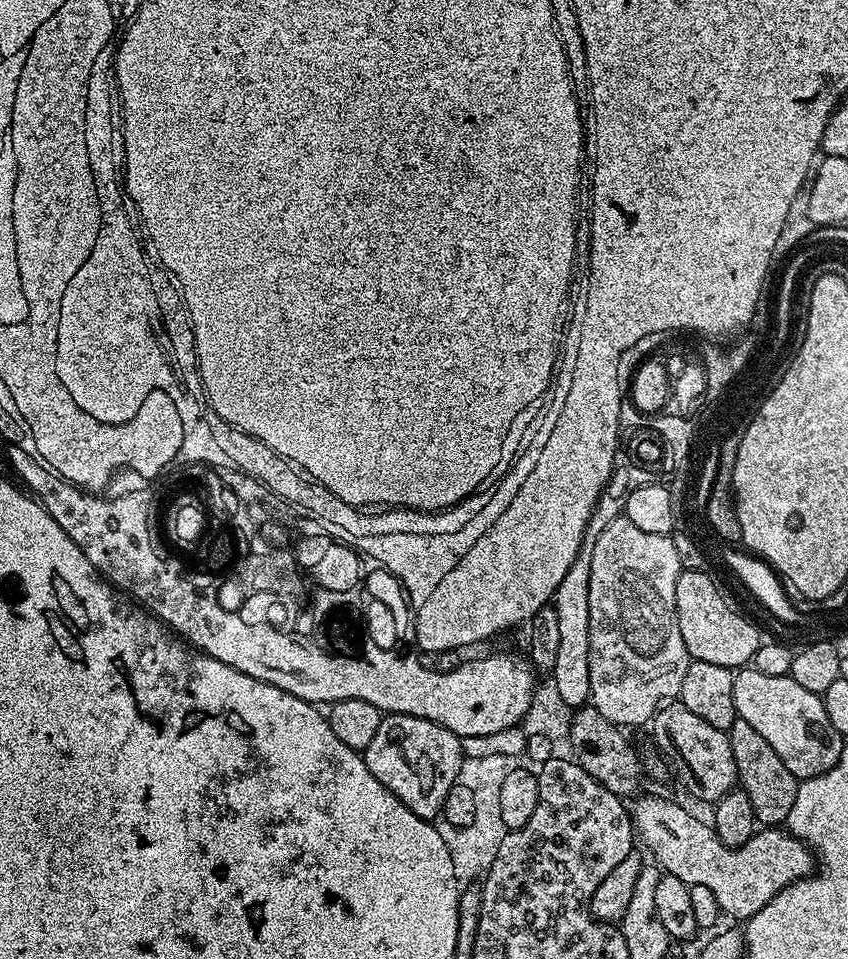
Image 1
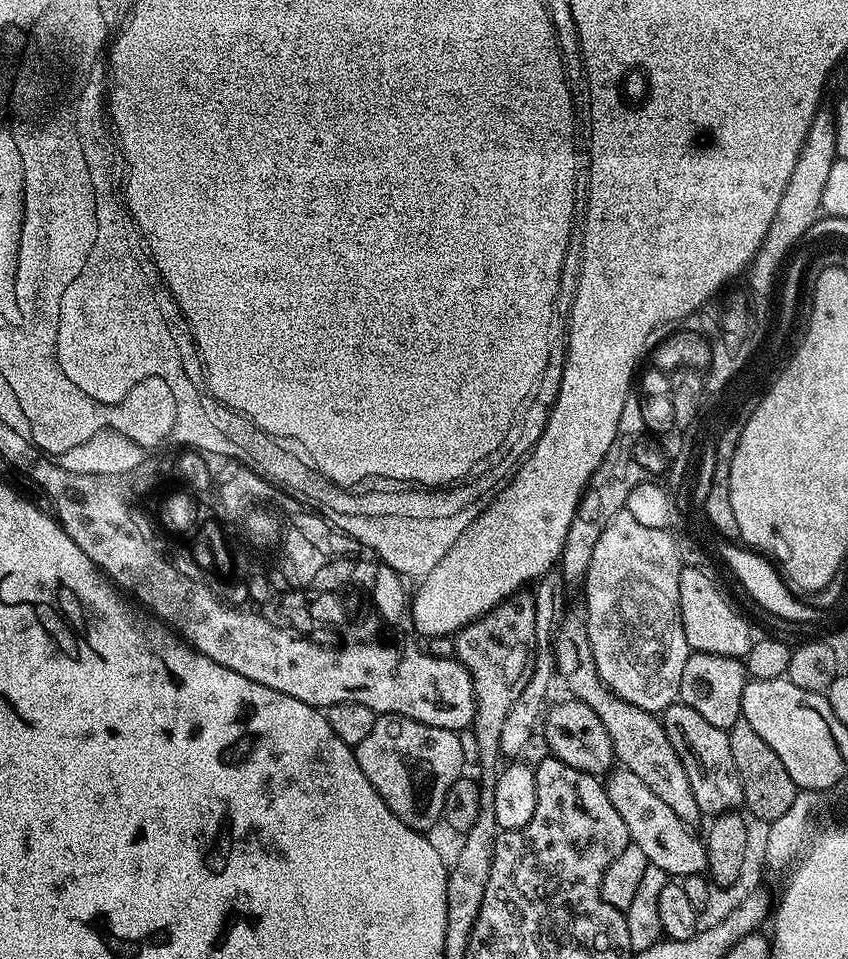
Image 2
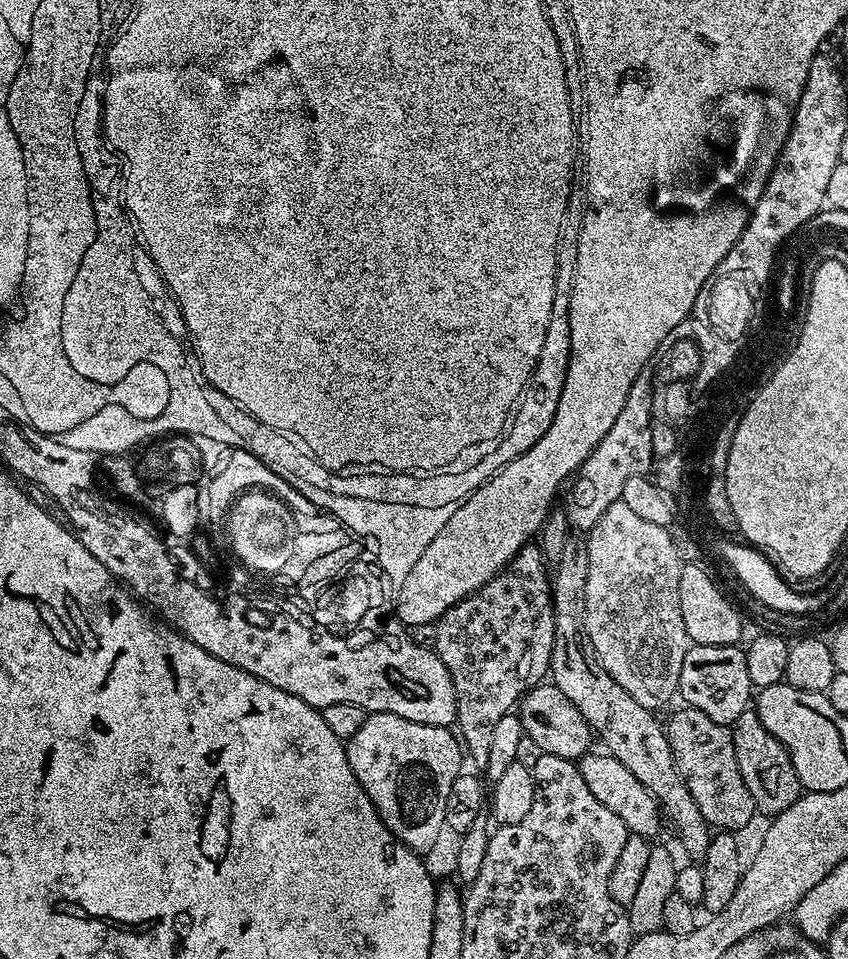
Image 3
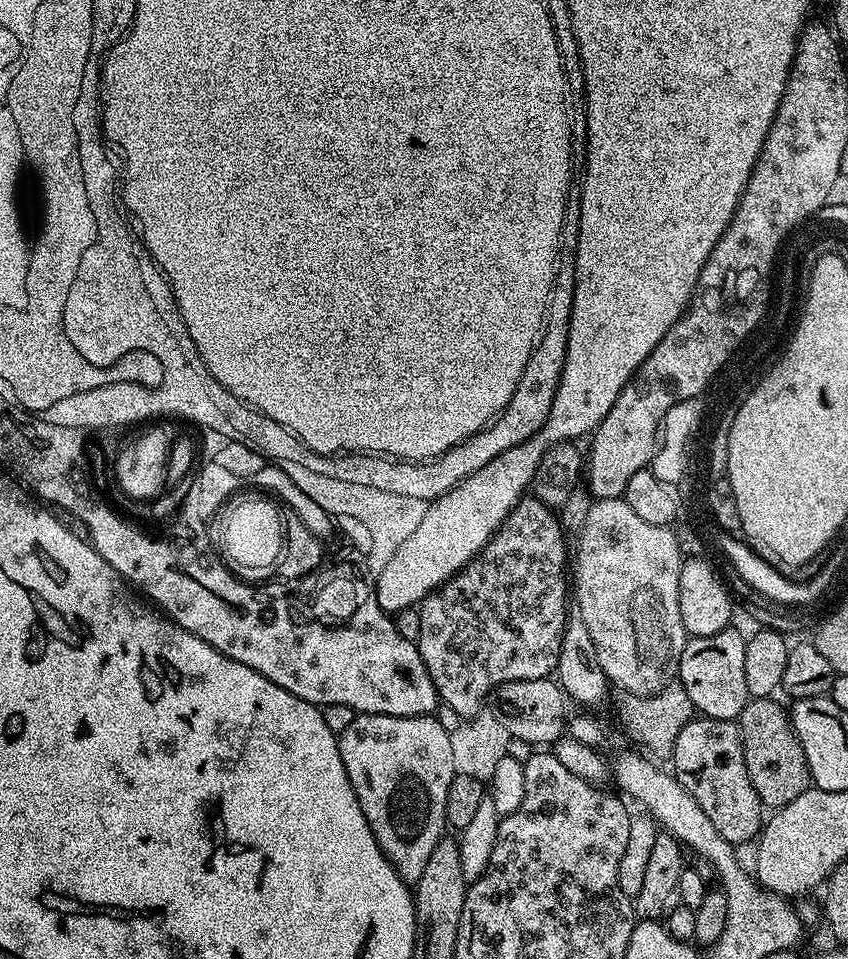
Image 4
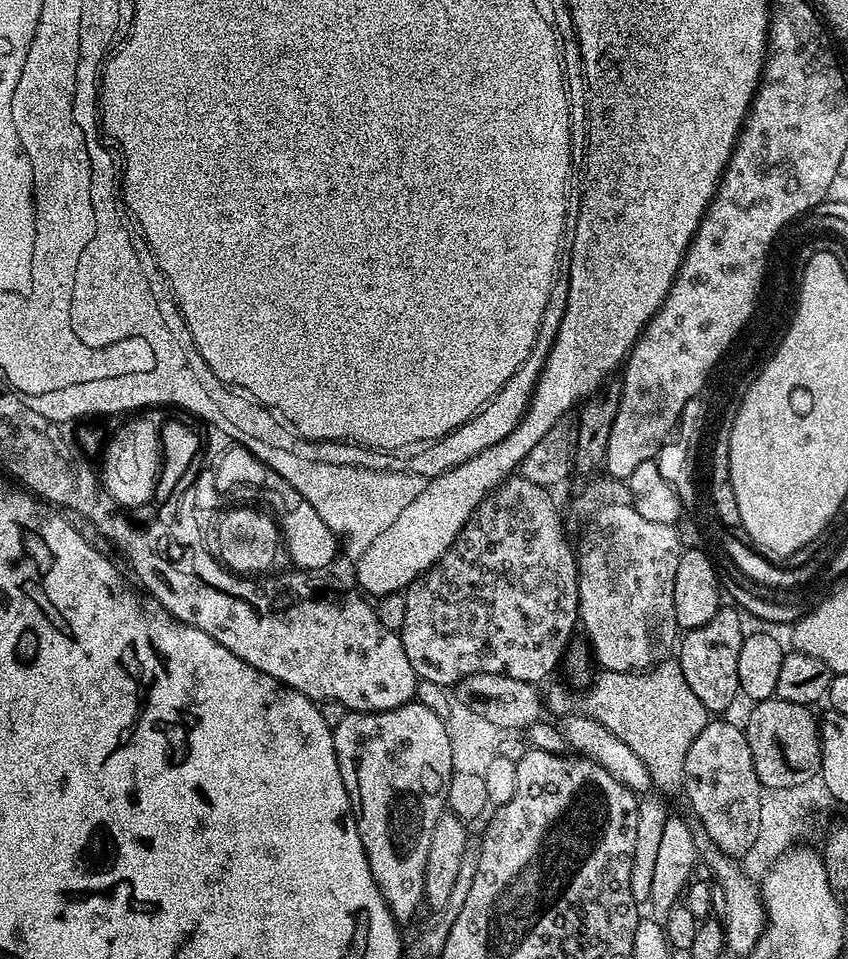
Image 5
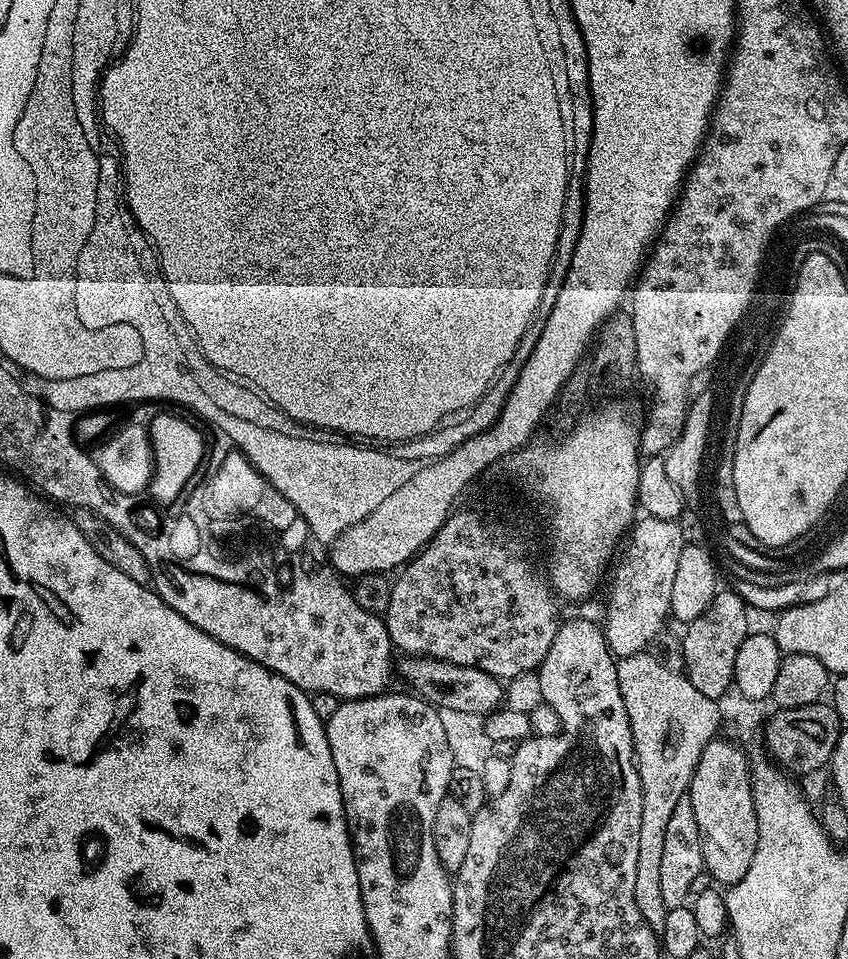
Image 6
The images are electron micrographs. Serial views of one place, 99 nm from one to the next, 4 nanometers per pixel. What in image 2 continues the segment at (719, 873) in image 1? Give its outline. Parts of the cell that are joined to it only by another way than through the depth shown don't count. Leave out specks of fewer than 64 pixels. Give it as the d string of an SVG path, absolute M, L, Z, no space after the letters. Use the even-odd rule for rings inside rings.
M620 766L608 773L606 787L614 810L618 810L622 822L626 822L629 841L636 844L638 850L642 850L642 854L646 854L649 864L658 866L658 870L662 870L670 878L707 873L708 850L705 841L701 837L699 840L692 833L690 825L678 818L641 778Z

